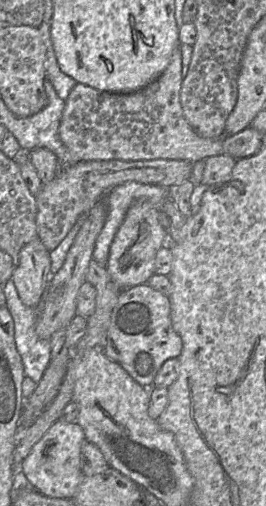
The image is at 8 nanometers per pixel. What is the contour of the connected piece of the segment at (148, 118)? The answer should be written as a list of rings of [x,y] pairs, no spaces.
[[[180,45],[162,72],[150,84],[132,93],[109,93],[77,83],[65,101],[59,136],[74,163],[94,160],[173,159],[197,162],[223,154],[223,138],[199,136],[187,122],[181,101],[183,81]]]

